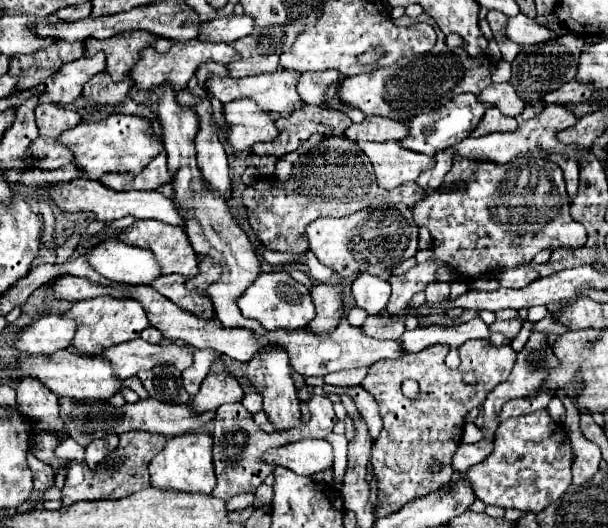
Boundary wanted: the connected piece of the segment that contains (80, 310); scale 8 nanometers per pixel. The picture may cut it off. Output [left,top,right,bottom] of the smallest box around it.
[64,297,148,357]

